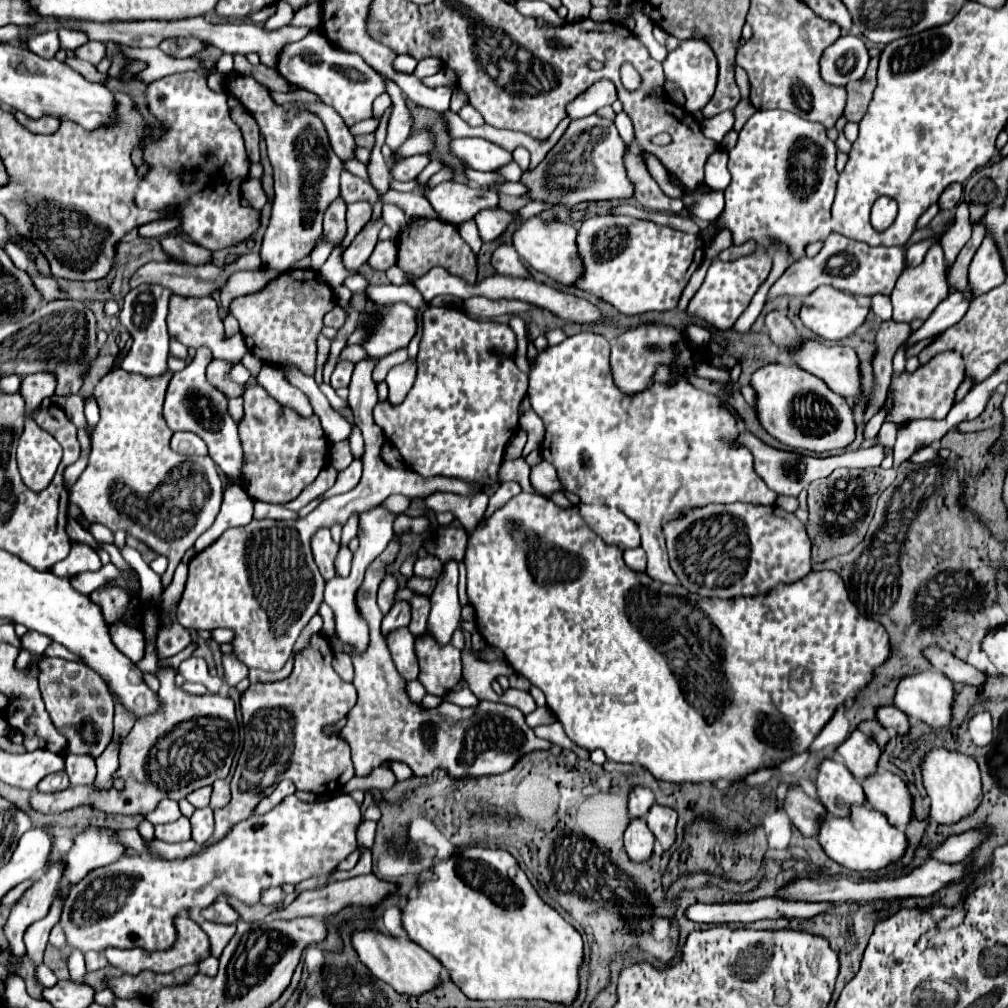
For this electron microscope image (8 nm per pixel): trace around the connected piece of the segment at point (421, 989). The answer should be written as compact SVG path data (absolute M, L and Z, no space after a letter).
M358 932L352 936L352 944L360 956L360 960L370 968L370 972L382 982L390 984L398 994L406 996L422 996L432 992L442 984L442 964L428 954L418 944L404 938L390 938L378 932Z

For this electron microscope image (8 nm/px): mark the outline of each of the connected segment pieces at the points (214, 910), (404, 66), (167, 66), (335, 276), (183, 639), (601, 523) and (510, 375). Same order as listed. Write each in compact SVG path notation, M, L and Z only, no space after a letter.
M220 898L220 902L216 902L216 906L210 906L208 910L204 910L202 916L206 920L218 922L218 924L234 924L240 918L240 914L224 898Z
M396 56L396 60L392 62L392 68L396 70L396 72L406 72L406 70L414 70L416 68L416 60L412 60L412 58L408 58L408 56Z
M120 46L120 50L128 58L138 58L138 60L146 60L148 62L148 68L136 76L144 84L152 82L156 78L168 76L168 74L176 74L176 72L200 70L202 64L204 64L200 58L186 58L186 60L170 58L164 52L160 52L160 48L130 48L130 46Z
M340 246L340 248L336 248L336 250L330 254L330 258L328 258L328 260L324 262L324 266L320 268L322 278L324 278L330 286L334 286L334 288L336 288L336 286L342 286L346 278L358 274L356 270L346 270L342 256L344 256L344 248Z
M172 610L172 626L170 628L162 628L158 630L158 640L156 640L156 646L158 646L158 656L160 658L168 658L168 656L174 656L178 654L180 650L184 650L190 642L192 642L192 636L186 628L182 628L176 618L174 618L174 610Z
M578 504L582 520L592 526L592 530L606 542L620 550L640 546L640 528L626 514L600 506L600 504Z
M428 306L424 310L418 376L412 390L400 404L392 404L386 398L374 408L374 422L382 428L390 444L398 448L410 470L416 470L422 476L456 476L484 486L498 482L498 468L504 458L504 448L518 430L518 406L528 390L528 376L516 368L514 352L516 334L508 324L478 322L454 306Z

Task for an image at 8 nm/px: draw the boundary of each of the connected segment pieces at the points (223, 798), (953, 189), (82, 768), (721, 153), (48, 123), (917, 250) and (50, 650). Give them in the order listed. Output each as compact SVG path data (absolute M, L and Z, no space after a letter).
M226 780L214 782L212 784L214 792L212 792L212 800L210 800L210 808L222 808L230 802L230 784Z
M950 184L950 186L942 192L942 196L940 196L940 200L938 200L940 210L954 208L954 206L960 202L960 196L962 196L962 184Z
M66 756L66 772L72 786L78 784L92 784L96 780L96 764L92 756Z
M718 150L714 152L708 162L706 162L706 178L704 184L712 190L724 190L730 182L730 172L726 168L728 162L728 152L726 150Z
M16 112L14 116L32 134L52 134L52 132L56 132L60 128L60 120L58 118L38 118L38 120L32 120L32 118L28 118L26 114L20 114L20 112Z
M926 238L926 240L920 240L920 242L912 244L912 246L908 248L908 256L906 256L908 266L918 266L918 264L924 260L926 252L928 252L934 244L940 244L940 238Z
M52 642L46 648L45 654L48 657L59 657L70 661L80 662L80 659L76 655L72 654L70 651L68 651L68 649L56 642Z

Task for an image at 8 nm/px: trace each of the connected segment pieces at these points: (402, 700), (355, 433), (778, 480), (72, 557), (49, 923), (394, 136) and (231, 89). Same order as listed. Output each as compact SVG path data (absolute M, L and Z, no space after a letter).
M396 538L388 544L384 554L380 554L366 570L364 584L356 594L364 618L372 626L372 646L368 654L354 656L354 688L358 690L356 706L346 714L346 726L340 730L340 738L352 750L352 762L356 776L368 776L382 762L398 760L408 764L416 776L432 776L436 768L446 770L454 780L460 778L482 778L506 774L514 764L536 750L550 750L552 744L536 738L534 730L526 724L526 716L508 704L480 700L476 708L462 708L444 700L436 708L424 708L412 702L406 692L406 680L392 666L388 648L380 634L380 622L384 614L376 604L376 590L386 572L386 566L396 558L398 542Z
M358 428L352 430L352 436L350 436L350 448L352 448L354 460L362 460L362 456L364 456L364 442L362 442L362 434L360 434Z
M740 430L736 440L732 442L734 448L748 448L754 456L754 470L756 474L760 474L760 478L766 482L766 486L782 496L794 496L798 498L798 494L802 490L806 490L810 486L810 482L818 480L818 478L826 478L834 472L834 468L868 468L868 466L878 466L884 456L886 456L886 446L876 444L874 448L864 448L858 452L842 452L836 456L828 456L828 458L816 458L816 456L806 456L800 452L788 452L788 450L778 450L768 446L766 442L762 442L758 436L754 436L750 430Z
M78 544L78 546L72 546L68 558L64 558L64 562L58 562L52 572L56 576L74 576L82 570L100 570L102 568L102 562L98 558L98 554L86 546L86 544Z
M56 900L56 902L52 904L50 914L48 914L44 920L34 922L34 924L26 930L26 934L24 934L26 954L28 954L28 958L32 960L34 968L42 964L44 948L46 948L46 944L48 944L48 934L50 934L52 926L58 924L58 920L60 920L60 908L62 908L62 904L64 904L62 900Z
M380 75L385 81L386 92L392 98L394 110L390 116L390 124L388 124L388 136L386 136L386 144L390 147L392 152L396 152L400 148L400 144L404 144L404 140L410 136L412 130L412 116L408 114L408 108L404 104L404 94L391 80L383 75Z
M230 74L226 76L224 88L252 114L268 146L268 158L274 168L276 196L272 206L272 218L262 240L260 256L266 268L282 274L302 258L310 256L316 240L320 238L322 216L328 206L340 196L338 180L342 172L342 162L340 158L336 158L330 146L328 132L322 120L310 110L276 104L270 90L252 76Z

